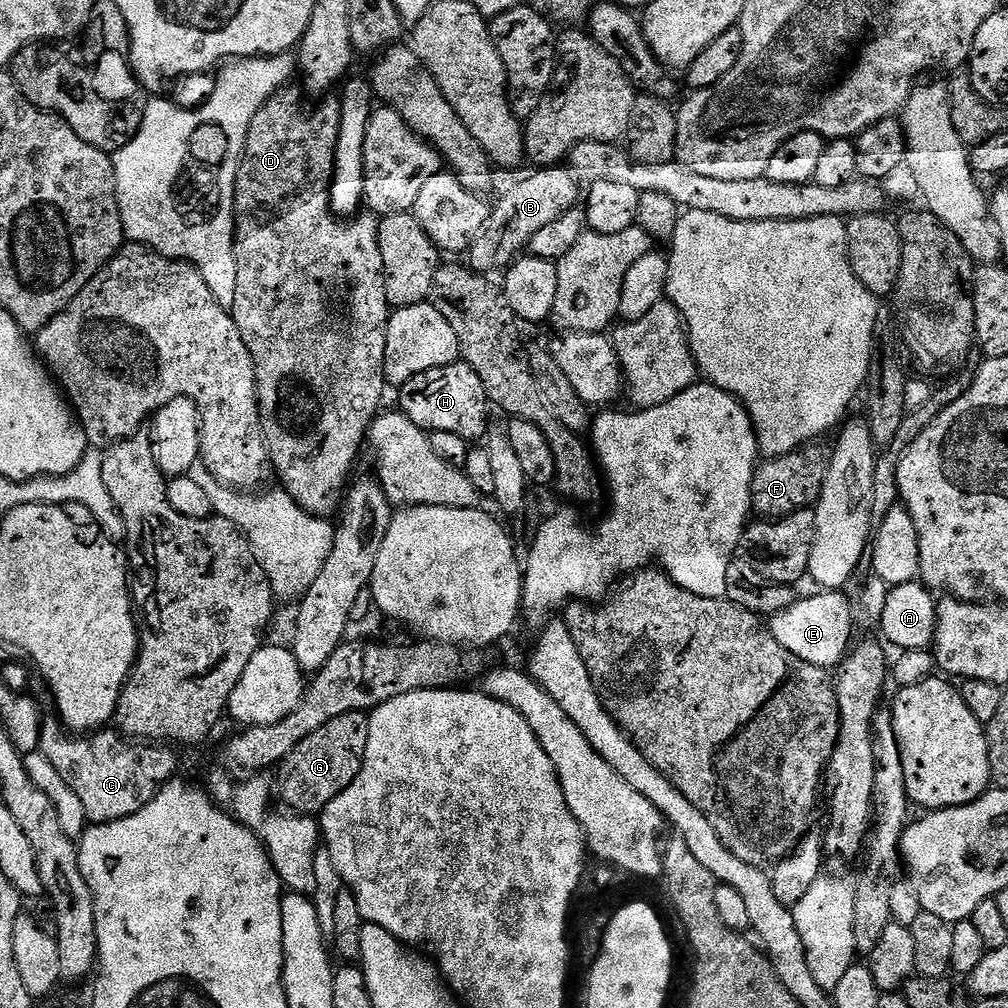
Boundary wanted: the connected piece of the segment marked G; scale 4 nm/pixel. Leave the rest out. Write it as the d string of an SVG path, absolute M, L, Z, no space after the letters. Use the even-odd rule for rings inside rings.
M347 712L326 722L326 726L314 730L308 738L302 738L302 742L298 742L298 746L294 746L294 750L290 750L290 754L286 754L286 758L280 761L275 769L275 772L277 771L276 778L274 777L275 799L279 802L281 800L284 804L280 804L294 813L319 814L323 812L324 807L335 796L342 794L342 790L346 790L346 786L350 786L350 782L358 778L364 765L367 741L368 716L363 712Z

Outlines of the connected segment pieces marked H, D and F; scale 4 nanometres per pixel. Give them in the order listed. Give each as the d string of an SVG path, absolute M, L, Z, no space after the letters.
M457 362L450 366L426 370L426 374L414 374L410 382L399 388L398 396L399 411L423 432L446 430L446 434L458 434L458 438L463 440L480 442L490 431L490 401L486 394L486 386L482 386L482 378L478 378L478 374L469 364Z
M285 86L279 88L270 99L254 114L244 139L244 155L240 157L240 166L236 169L236 193L234 210L236 211L236 245L234 262L238 270L238 282L234 293L234 306L230 310L250 350L256 367L256 401L260 407L260 430L264 433L264 445L268 448L271 471L281 480L283 490L292 496L298 506L312 516L331 517L331 512L341 507L342 493L349 483L348 474L360 456L360 447L365 447L368 429L373 420L380 415L384 400L384 355L386 354L386 330L390 309L384 285L384 267L382 250L378 246L380 220L375 215L357 214L351 218L341 218L332 211L332 181L336 174L336 147L340 129L339 99L324 98L317 108L307 112L300 101L302 92L299 87Z
M809 442L790 454L773 456L757 463L756 473L752 476L752 507L757 517L779 518L815 505L832 461L831 451L822 445Z

